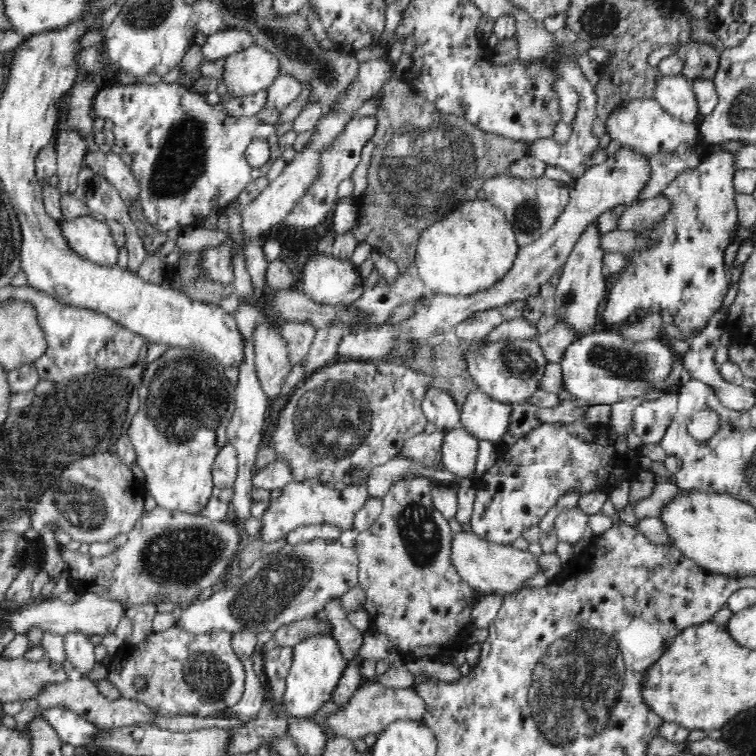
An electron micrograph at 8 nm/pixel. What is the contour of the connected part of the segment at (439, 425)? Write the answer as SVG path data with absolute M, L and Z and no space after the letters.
M431 391L422 400L422 410L438 431L450 431L461 426L461 406L448 392Z

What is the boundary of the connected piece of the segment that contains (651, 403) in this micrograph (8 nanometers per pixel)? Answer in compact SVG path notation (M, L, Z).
M667 391L647 397L636 407L632 426L644 445L658 444L678 408L678 393Z

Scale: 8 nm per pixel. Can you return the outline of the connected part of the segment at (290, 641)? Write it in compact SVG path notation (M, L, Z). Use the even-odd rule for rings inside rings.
M323 614L282 625L273 633L273 636L280 646L298 647L303 641L318 637L320 634L327 634L328 637L334 634L332 621Z

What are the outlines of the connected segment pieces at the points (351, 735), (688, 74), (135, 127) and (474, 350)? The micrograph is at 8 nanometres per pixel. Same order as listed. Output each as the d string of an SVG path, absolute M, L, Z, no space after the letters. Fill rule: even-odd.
M366 682L352 698L348 707L330 714L320 720L324 732L333 732L335 736L356 740L364 736L377 736L399 721L424 722L429 712L429 704L413 689L387 688L382 684Z
M688 42L676 50L683 62L681 75L689 80L715 77L720 66L721 50L711 44Z
M111 82L101 85L93 96L92 116L112 120L114 144L132 156L131 170L138 180L141 194L140 207L147 223L161 232L194 226L196 220L204 220L214 210L225 210L241 192L257 178L266 177L272 164L282 157L283 148L278 143L276 127L263 122L255 115L234 115L226 105L210 104L208 95L192 92L190 86L159 82L155 84ZM262 139L268 141L272 156L264 166L252 167L246 161L246 148L249 144Z
M536 339L481 341L472 345L466 355L468 373L476 381L477 388L491 396L496 402L514 405L526 404L540 390L546 364L549 360Z

